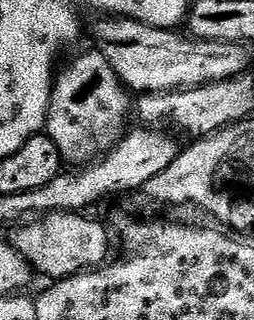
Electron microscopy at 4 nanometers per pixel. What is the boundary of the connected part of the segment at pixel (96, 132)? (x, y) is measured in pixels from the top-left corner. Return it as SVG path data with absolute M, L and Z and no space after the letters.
M100 50L93 51L68 61L66 65L63 63L57 69L46 115L45 135L49 136L50 141L57 146L59 156L70 166L85 166L99 159L111 148L115 148L127 131L126 115L129 112L131 115L132 112L132 100L131 104L129 100L131 97L118 75L112 70L108 58L104 58L104 54Z

